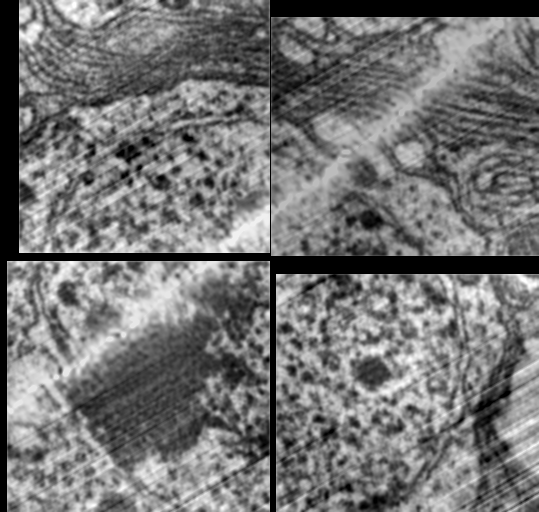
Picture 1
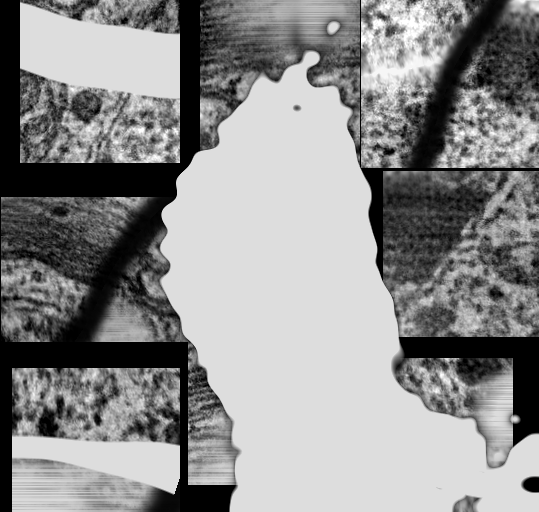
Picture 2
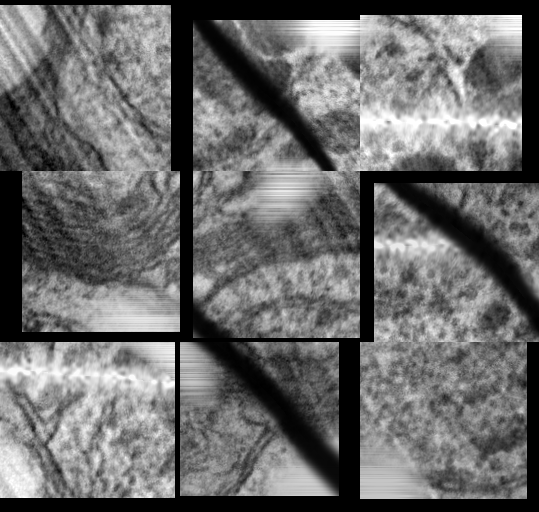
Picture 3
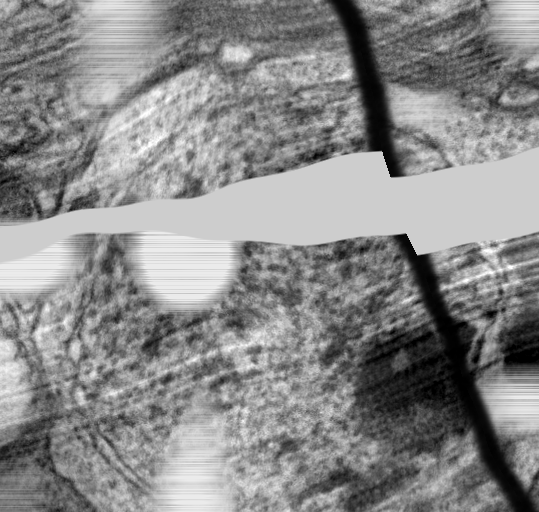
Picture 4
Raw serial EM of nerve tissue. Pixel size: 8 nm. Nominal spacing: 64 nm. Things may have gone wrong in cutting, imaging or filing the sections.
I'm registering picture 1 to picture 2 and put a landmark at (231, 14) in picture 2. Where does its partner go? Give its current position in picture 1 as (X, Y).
(345, 53)

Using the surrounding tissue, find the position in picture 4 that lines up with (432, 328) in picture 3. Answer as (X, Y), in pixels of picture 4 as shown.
(223, 340)

